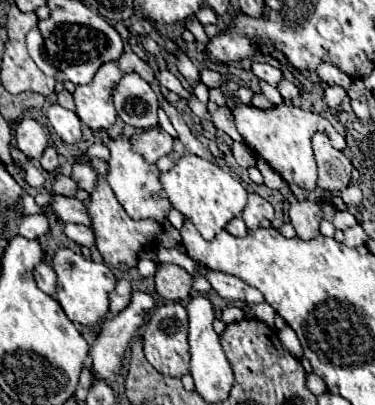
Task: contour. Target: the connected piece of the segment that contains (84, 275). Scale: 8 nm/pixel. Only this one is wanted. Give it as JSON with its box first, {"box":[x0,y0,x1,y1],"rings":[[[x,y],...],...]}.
{"box":[50,248,116,326],"rings":[[[60,248],[54,254],[50,264],[58,274],[56,300],[62,304],[66,316],[72,322],[78,322],[84,326],[94,326],[94,324],[102,322],[106,318],[106,312],[108,312],[108,294],[116,286],[116,276],[112,274],[112,270],[104,262],[96,264],[92,260],[86,260],[82,254],[68,250],[68,248]]]}

